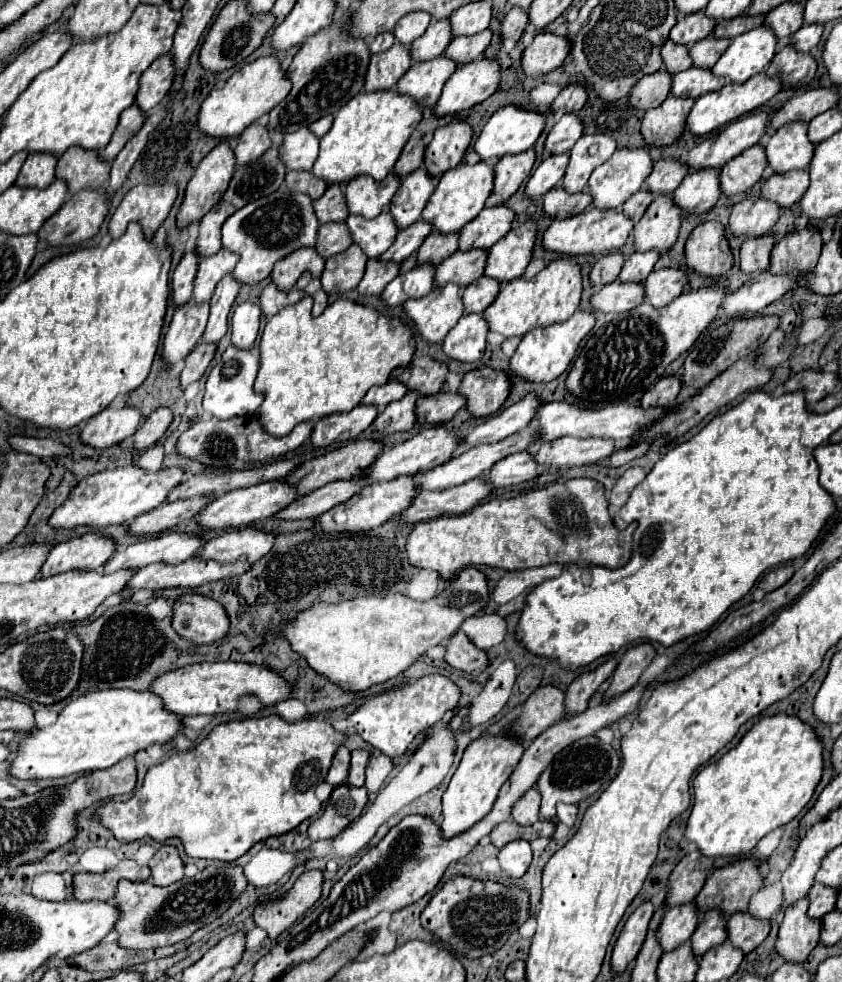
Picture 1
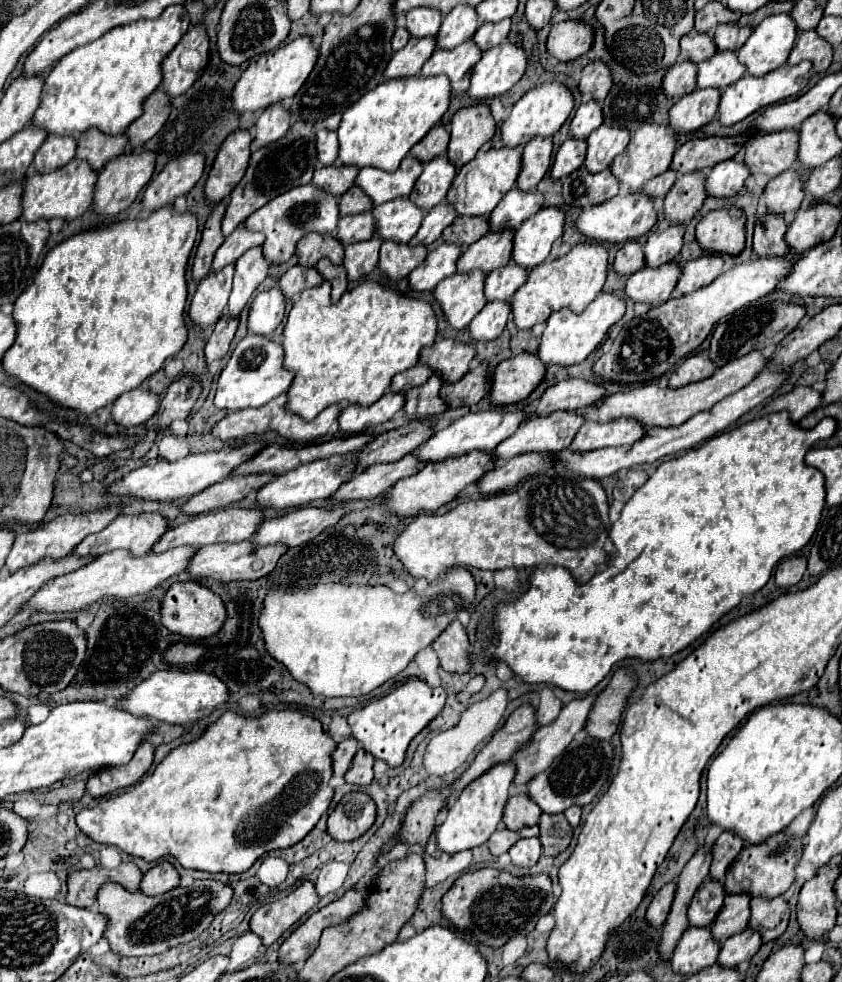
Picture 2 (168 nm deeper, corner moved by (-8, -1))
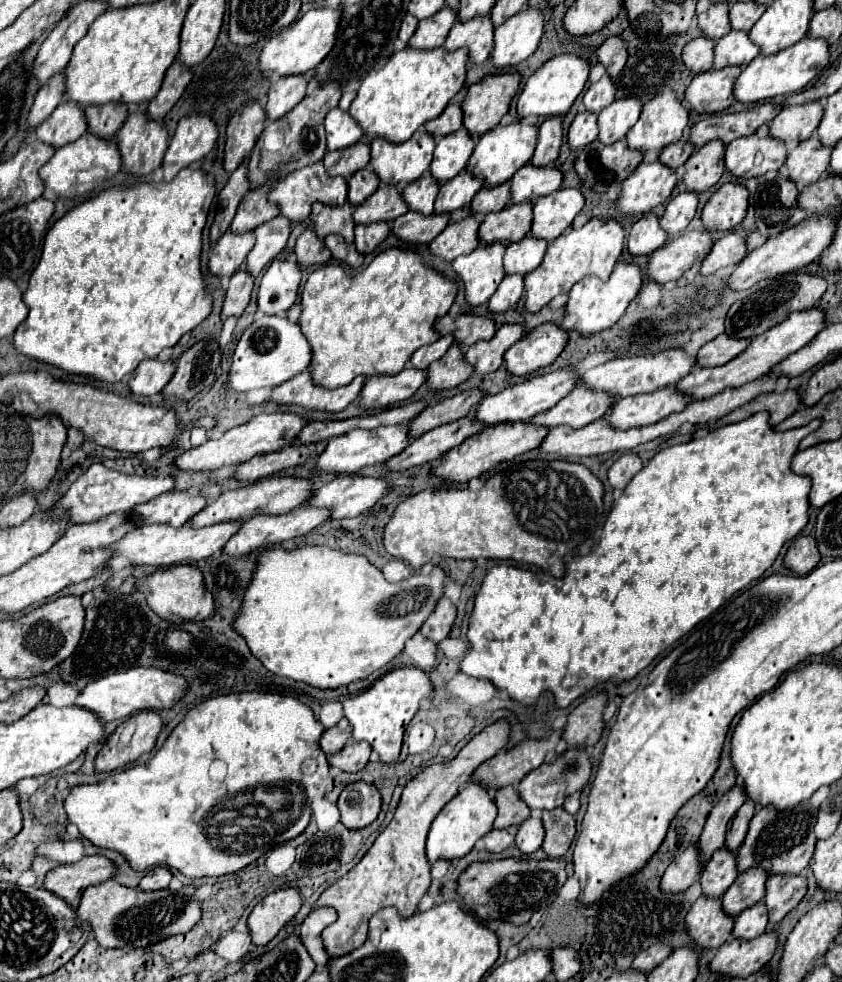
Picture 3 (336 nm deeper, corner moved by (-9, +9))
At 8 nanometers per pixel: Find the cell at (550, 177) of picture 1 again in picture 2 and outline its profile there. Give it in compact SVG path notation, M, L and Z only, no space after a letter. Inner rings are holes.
M568 139L560 145L550 177L552 179L564 179L566 175L570 175L570 171L576 171L582 163L584 163L584 155L586 155L586 143L580 139Z

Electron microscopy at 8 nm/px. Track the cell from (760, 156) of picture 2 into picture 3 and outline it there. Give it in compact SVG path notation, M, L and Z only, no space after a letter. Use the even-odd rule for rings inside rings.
M809 101L803 105L789 105L773 119L771 135L795 145L809 139L819 127L819 117L823 117L823 103Z

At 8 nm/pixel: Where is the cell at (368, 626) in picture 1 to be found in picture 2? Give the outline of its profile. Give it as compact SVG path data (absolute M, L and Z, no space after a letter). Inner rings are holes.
M454 567L444 573L438 583L422 593L406 591L404 595L394 593L386 585L370 587L370 585L342 585L328 583L316 585L310 591L286 591L276 589L266 595L264 611L260 615L260 627L264 633L268 653L284 663L288 671L300 683L308 685L314 695L326 697L348 697L348 695L366 695L378 689L382 683L398 675L408 667L408 663L416 657L418 651L430 647L434 639L456 619L462 607L470 607L476 599L476 581L468 569Z

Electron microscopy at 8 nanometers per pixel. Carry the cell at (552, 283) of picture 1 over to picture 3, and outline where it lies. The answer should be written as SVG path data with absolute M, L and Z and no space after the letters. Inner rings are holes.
M593 217L581 229L569 229L567 233L551 241L543 263L525 275L525 295L527 295L525 309L529 313L541 311L555 295L567 293L571 285L575 285L587 275L597 275L599 279L607 281L607 277L611 275L615 263L623 253L625 247L623 241L625 241L625 231L611 217Z

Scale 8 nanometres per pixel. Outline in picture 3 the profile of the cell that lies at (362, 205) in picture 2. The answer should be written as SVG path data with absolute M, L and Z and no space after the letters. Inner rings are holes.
M361 169L349 179L349 201L351 205L361 205L379 187L379 177L371 169Z

